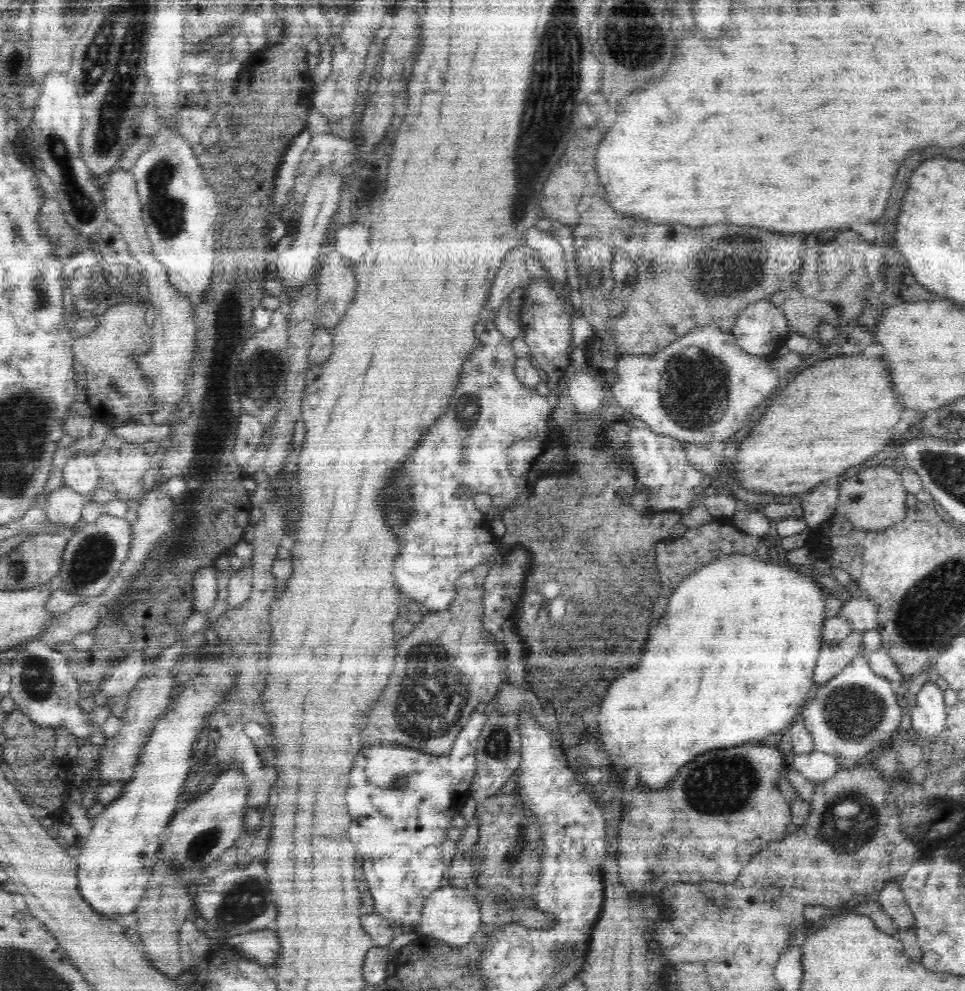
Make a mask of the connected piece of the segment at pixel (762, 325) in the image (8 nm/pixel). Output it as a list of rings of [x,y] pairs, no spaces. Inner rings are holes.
[[[764,299],[748,306],[731,331],[747,353],[770,358],[786,343],[787,326],[784,311]]]

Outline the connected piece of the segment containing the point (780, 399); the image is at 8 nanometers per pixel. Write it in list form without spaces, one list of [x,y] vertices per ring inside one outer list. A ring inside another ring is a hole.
[[[836,356],[818,362],[776,394],[774,404],[740,444],[736,476],[746,486],[742,490],[802,496],[824,480],[880,454],[892,440],[890,428],[900,422],[902,412],[904,406],[892,392],[884,360]]]

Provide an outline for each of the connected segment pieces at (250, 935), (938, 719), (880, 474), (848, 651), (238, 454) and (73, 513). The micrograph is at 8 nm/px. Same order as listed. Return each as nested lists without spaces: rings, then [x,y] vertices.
[[[259,930],[228,937],[227,947],[257,964],[272,964],[278,956],[278,938],[272,930]]]
[[[927,682],[918,692],[910,714],[912,731],[926,745],[940,736],[947,722],[944,692],[934,682]]]
[[[885,463],[876,468],[868,468],[850,480],[842,482],[835,508],[835,516],[841,516],[850,522],[856,530],[876,532],[884,528],[892,528],[907,515],[906,489],[900,480],[897,469]]]
[[[854,630],[839,643],[822,646],[813,673],[815,689],[825,686],[834,676],[837,676],[862,649],[862,632]]]
[[[242,410],[238,418],[238,428],[236,430],[236,440],[234,444],[233,456],[238,460],[240,468],[253,458],[256,448],[266,438],[266,426],[260,423],[256,417],[246,414]]]
[[[66,486],[50,493],[43,502],[48,520],[66,526],[74,526],[80,520],[85,504],[84,496]]]

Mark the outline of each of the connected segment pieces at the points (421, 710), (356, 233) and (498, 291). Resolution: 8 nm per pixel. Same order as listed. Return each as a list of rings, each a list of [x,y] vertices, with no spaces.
[[[484,563],[463,572],[457,580],[456,598],[452,600],[452,604],[438,613],[424,611],[424,616],[418,624],[415,624],[408,638],[402,637],[402,640],[398,642],[398,656],[396,656],[396,664],[392,672],[394,676],[390,676],[386,692],[380,698],[380,704],[374,706],[360,734],[365,746],[402,745],[432,756],[446,756],[450,754],[458,732],[467,724],[469,717],[478,706],[490,704],[490,700],[498,694],[499,686],[506,681],[504,675],[506,659],[504,651],[500,650],[496,640],[487,637],[482,627],[483,584],[490,568]]]
[[[354,224],[343,225],[343,228],[336,232],[335,252],[342,258],[358,260],[368,250],[370,246],[368,240],[370,240],[370,228]]]
[[[528,245],[508,251],[501,266],[486,300],[485,315],[490,310],[498,312],[512,290],[518,286],[525,290],[530,284],[530,278],[544,278],[548,273],[538,252]]]

